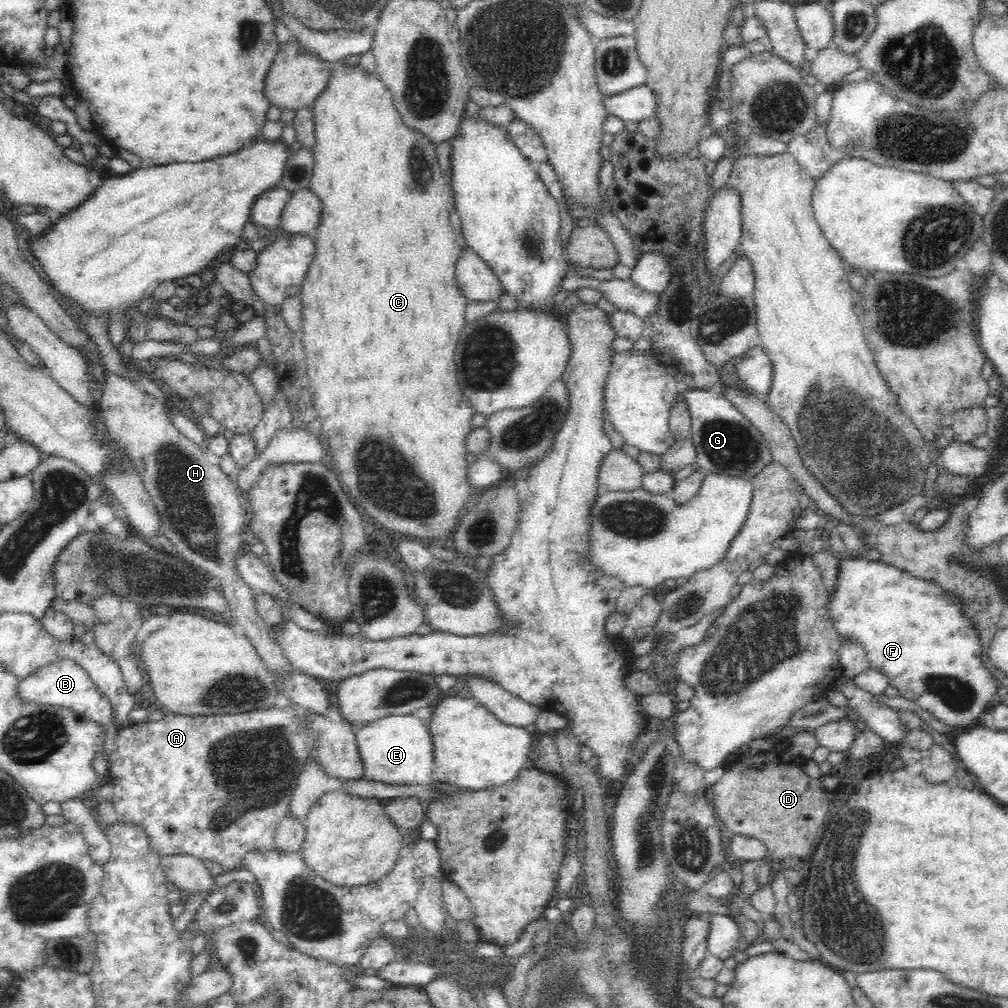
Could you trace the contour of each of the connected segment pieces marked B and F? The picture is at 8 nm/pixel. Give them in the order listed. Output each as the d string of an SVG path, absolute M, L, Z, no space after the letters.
M61 658L42 666L34 674L20 680L18 693L24 699L30 699L36 703L48 703L50 705L63 706L72 709L89 721L100 724L110 724L113 720L114 705L108 695L102 693L96 683L92 681L84 667L78 665L70 658Z
M845 555L841 558L838 568L838 578L836 589L832 591L832 604L828 606L830 613L832 613L832 619L834 619L834 625L838 629L840 636L843 636L847 641L858 643L863 646L866 651L870 667L879 670L888 677L888 682L899 690L900 696L917 702L920 708L928 710L930 715L940 720L944 727L960 726L960 728L971 728L970 726L980 726L984 723L986 710L992 708L994 699L999 700L996 694L998 694L998 679L994 677L992 670L988 669L983 663L982 658L982 645L980 645L980 637L978 637L978 627L974 624L974 619L966 613L966 609L962 607L962 598L958 595L950 593L942 589L942 585L929 581L928 579L914 577L914 575L899 569L898 567L882 562L871 561L865 558L852 557Z

